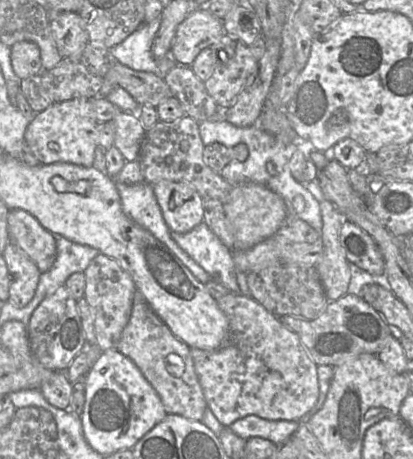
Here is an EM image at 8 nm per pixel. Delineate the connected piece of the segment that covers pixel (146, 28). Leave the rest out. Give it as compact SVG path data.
M156 18L148 23L143 23L123 42L109 49L112 58L120 64L135 71L149 72L157 76L164 76L166 72L177 65L170 56L157 60L152 54L152 44L156 32L160 26L160 18Z

